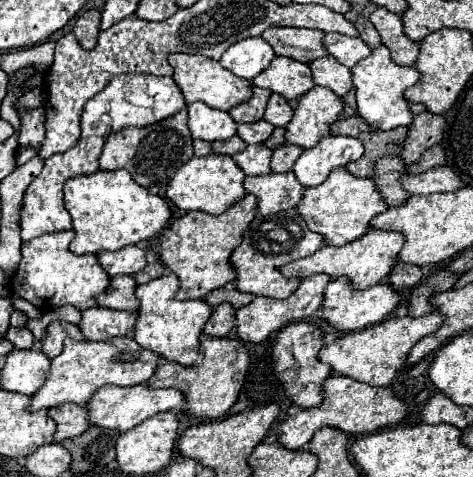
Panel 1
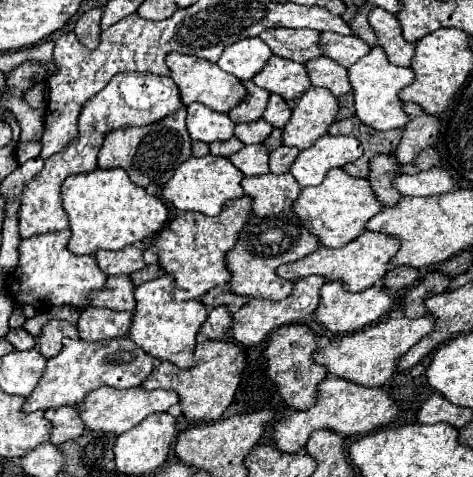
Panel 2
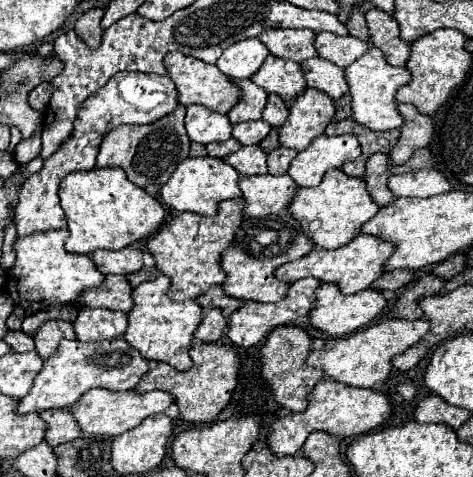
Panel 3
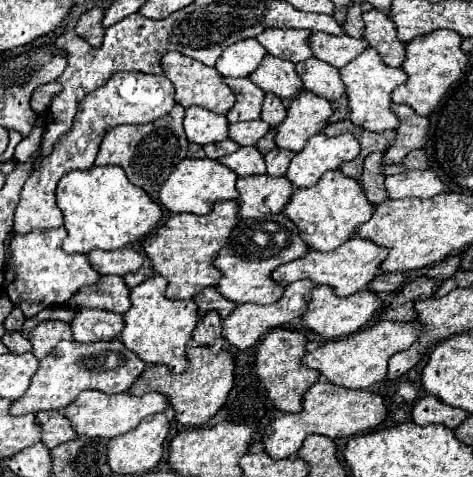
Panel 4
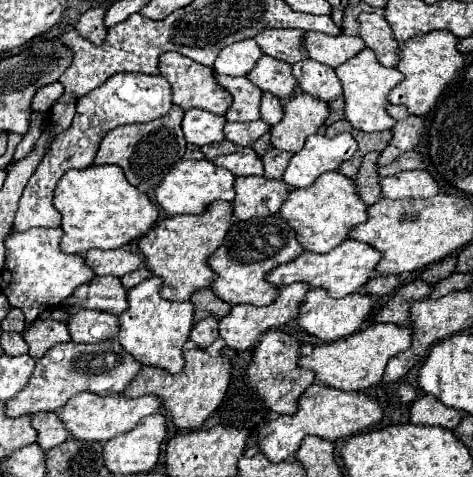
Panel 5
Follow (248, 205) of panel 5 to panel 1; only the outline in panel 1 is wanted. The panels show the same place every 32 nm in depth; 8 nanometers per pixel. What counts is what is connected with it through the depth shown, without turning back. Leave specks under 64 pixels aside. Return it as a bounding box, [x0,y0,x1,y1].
[244,172,304,216]

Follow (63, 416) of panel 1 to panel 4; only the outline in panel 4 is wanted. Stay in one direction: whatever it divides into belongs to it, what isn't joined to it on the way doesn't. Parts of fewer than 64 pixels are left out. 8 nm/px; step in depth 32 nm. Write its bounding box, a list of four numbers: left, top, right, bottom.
[36,410,78,448]

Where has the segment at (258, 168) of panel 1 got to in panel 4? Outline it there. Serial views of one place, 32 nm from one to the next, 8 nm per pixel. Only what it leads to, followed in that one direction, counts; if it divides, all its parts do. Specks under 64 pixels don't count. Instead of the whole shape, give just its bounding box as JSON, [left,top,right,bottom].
[222,146,266,176]

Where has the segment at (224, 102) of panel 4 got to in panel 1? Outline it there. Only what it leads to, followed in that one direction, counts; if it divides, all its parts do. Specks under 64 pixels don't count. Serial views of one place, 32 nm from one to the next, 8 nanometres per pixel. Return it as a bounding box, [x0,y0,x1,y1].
[168,54,252,110]

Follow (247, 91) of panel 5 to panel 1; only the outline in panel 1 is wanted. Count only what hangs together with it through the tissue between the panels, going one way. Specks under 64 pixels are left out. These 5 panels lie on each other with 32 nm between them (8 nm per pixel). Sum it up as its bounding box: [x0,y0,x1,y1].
[230,88,272,124]

